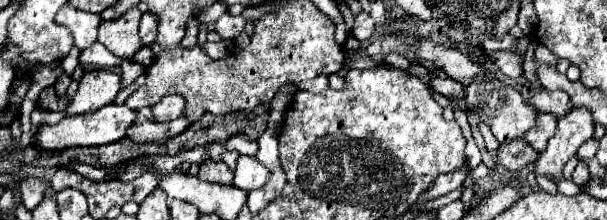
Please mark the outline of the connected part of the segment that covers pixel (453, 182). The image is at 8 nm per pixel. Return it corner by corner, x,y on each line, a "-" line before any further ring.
463,165
463,169
457,169
457,171
453,171
453,173
441,175
441,177
435,181
435,185
433,185
427,193
423,193
423,195
419,197
417,203
425,203
425,201
429,201
429,199
435,199
435,197
447,195
449,191
459,189
459,187
463,185
463,181
465,181
465,177
467,177
469,171
471,171
471,167
469,167
469,165

